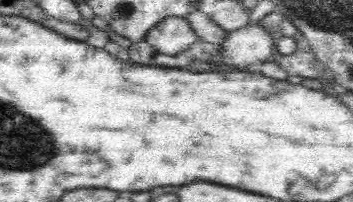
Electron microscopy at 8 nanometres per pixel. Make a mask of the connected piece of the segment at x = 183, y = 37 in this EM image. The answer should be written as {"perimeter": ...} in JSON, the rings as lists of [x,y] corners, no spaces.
{"perimeter":[[[167,16],[147,30],[144,41],[167,56],[175,56],[198,41],[189,21],[181,16]]]}

